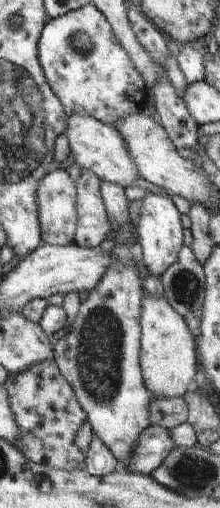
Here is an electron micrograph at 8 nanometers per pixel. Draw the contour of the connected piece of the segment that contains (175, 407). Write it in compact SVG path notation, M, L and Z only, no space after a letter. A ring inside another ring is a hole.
M150 396L149 406L146 409L151 425L162 426L169 430L181 423L187 423L188 410L181 397L153 399Z

